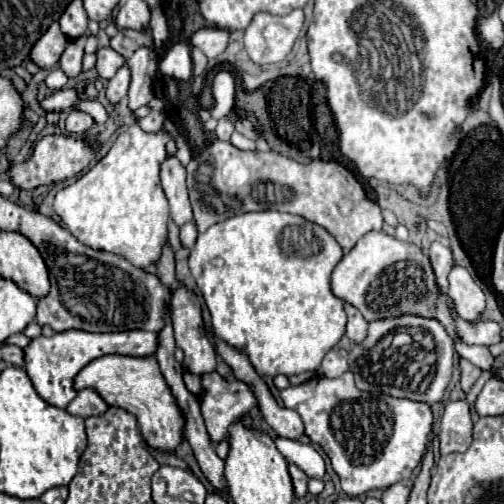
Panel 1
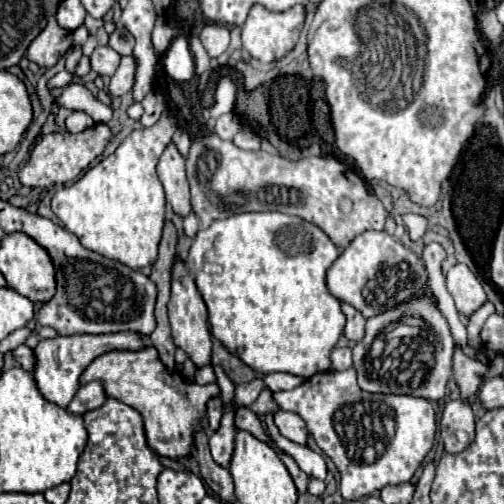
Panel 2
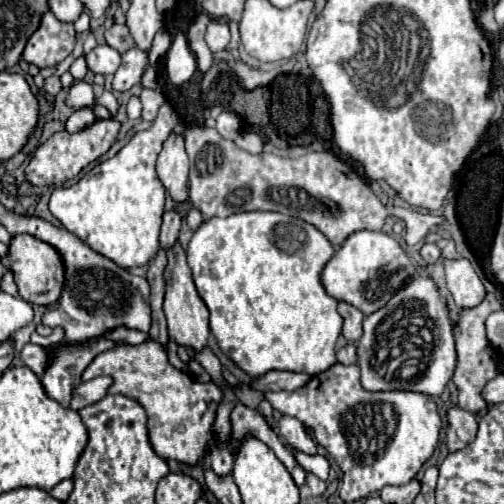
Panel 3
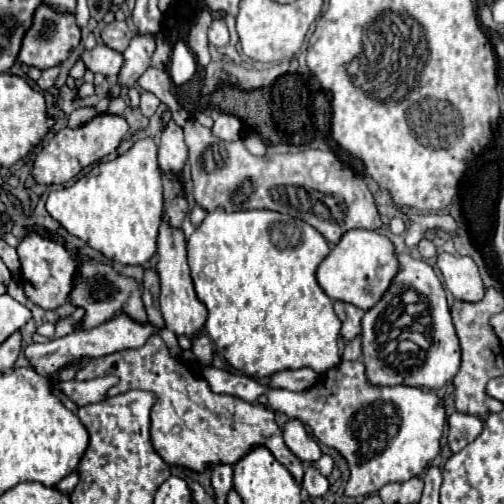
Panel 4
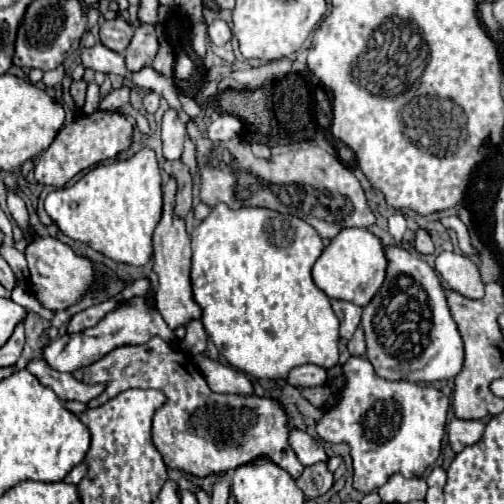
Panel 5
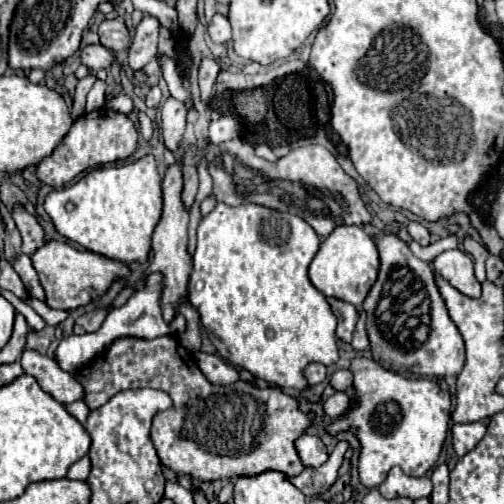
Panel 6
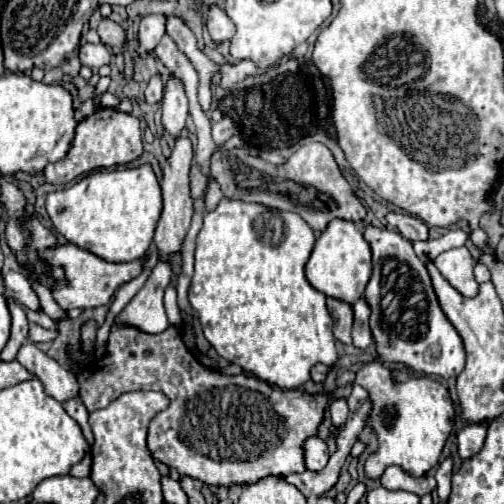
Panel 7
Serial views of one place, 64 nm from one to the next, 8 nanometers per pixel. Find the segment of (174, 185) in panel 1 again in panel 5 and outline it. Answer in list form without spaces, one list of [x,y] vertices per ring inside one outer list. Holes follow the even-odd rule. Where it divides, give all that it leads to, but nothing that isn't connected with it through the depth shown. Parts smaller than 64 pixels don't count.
[[[168,108],[162,118],[162,142],[164,142],[164,158],[178,160],[182,156],[182,144],[186,138],[186,124],[178,118],[174,108]]]

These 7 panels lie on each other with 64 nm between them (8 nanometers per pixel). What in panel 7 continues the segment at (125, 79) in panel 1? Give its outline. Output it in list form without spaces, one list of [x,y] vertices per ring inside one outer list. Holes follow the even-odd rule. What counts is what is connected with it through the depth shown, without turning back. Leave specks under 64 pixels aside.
[[[150,14],[144,16],[138,30],[138,42],[142,48],[138,48],[140,54],[148,54],[154,50],[154,46],[162,40],[166,34],[166,14]]]

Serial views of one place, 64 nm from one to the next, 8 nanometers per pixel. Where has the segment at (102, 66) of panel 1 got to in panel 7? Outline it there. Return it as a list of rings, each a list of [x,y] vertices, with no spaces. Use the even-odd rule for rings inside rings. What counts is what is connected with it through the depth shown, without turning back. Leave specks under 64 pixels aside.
[[[82,44],[80,46],[80,62],[88,68],[100,68],[110,62],[110,50],[104,44]]]

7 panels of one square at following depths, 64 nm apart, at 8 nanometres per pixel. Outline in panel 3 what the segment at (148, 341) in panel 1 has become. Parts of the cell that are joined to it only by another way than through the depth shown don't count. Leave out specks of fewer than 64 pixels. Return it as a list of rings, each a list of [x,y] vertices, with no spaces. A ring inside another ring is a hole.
[[[100,340],[100,342],[84,342],[78,346],[62,346],[54,350],[52,362],[46,368],[42,376],[44,390],[50,398],[58,400],[64,408],[70,406],[70,392],[78,384],[80,374],[84,368],[92,362],[92,358],[104,350],[114,348],[114,342],[110,340]]]

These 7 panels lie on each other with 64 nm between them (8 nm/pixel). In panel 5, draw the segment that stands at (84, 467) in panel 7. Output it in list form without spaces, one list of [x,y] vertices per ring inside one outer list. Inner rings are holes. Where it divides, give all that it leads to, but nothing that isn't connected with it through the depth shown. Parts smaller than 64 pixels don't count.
[[[80,462],[80,464],[76,464],[76,468],[72,468],[70,472],[68,472],[68,476],[64,478],[64,482],[70,482],[70,484],[78,484],[84,476],[86,476],[86,472],[88,472],[88,466],[86,466],[86,462]]]

